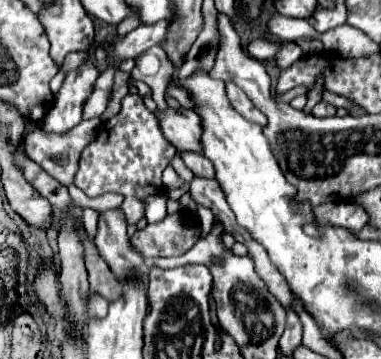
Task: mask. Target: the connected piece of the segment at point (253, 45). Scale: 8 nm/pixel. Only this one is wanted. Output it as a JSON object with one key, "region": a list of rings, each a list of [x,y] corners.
{"region":[[[252,39],[246,47],[246,51],[258,59],[258,61],[266,61],[266,59],[272,59],[274,57],[274,43],[270,41],[264,41],[264,39]]]}

